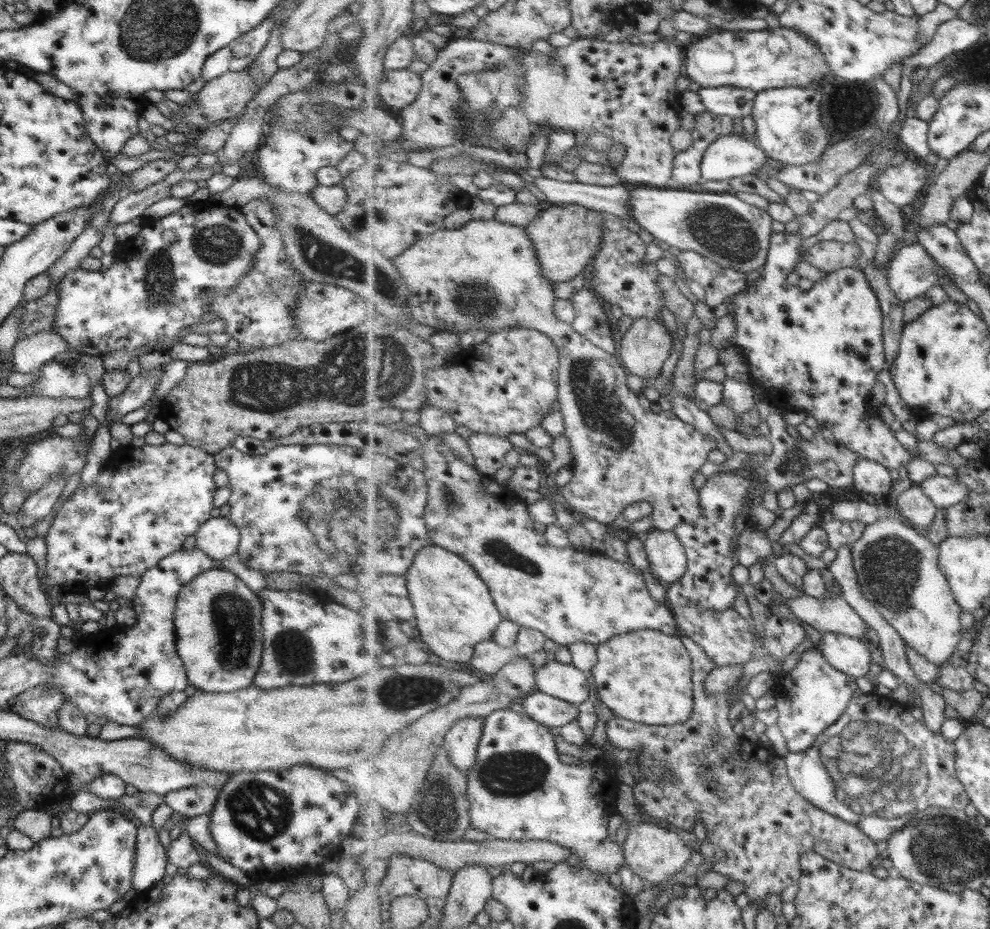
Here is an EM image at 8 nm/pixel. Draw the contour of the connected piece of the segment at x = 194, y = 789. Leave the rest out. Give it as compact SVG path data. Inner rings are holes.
M201 784L164 794L163 800L177 816L195 817L210 813L218 789Z

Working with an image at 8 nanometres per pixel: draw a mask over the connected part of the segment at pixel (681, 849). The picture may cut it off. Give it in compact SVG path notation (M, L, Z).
M642 822L631 826L629 834L624 841L624 855L628 866L631 867L641 878L656 884L671 884L687 862L691 860L691 849L679 834L669 831L651 822Z

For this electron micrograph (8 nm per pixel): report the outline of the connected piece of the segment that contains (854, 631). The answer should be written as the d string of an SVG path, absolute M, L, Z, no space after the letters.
M805 593L801 598L783 601L798 620L814 625L821 633L835 631L860 638L868 628L863 618L842 596L817 599Z

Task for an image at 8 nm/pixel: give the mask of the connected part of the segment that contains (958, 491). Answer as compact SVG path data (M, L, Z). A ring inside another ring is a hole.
M932 475L919 483L925 494L936 504L937 508L949 508L969 500L970 488L959 482L955 476Z

